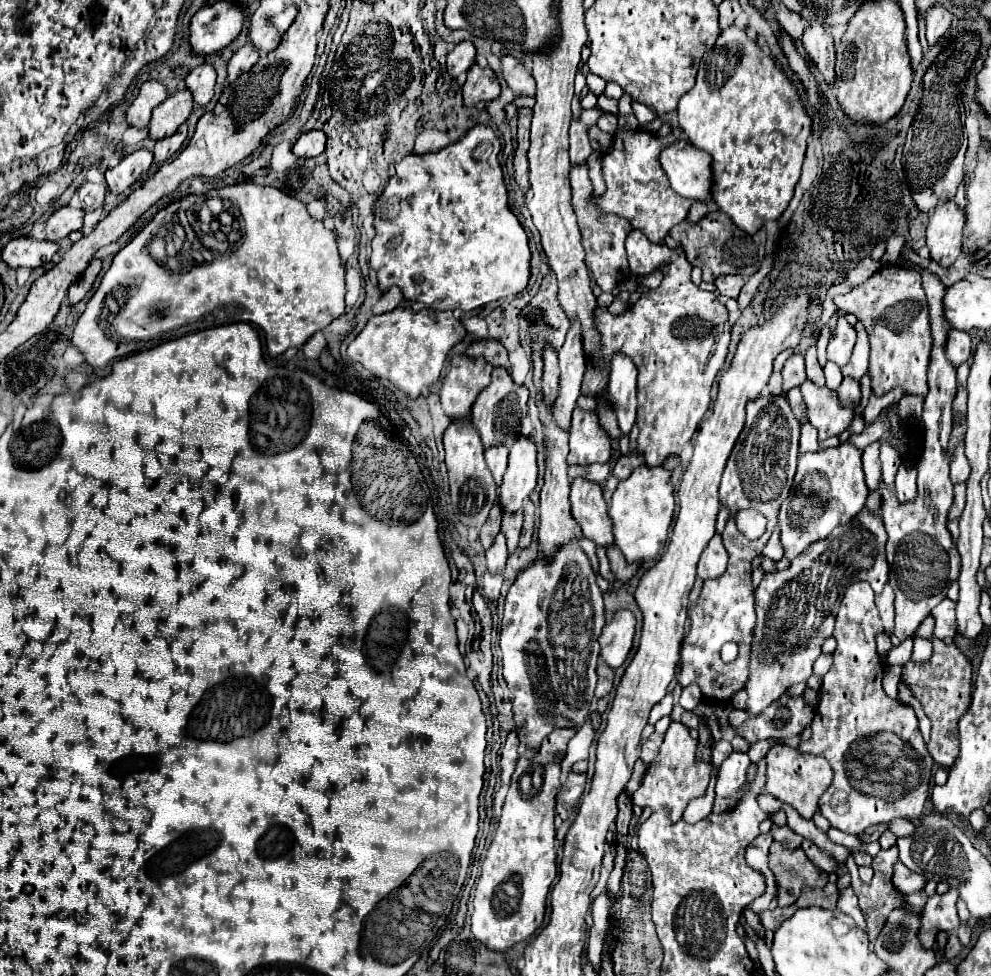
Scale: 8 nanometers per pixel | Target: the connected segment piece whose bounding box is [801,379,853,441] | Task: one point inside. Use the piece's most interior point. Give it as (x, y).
(826, 415)

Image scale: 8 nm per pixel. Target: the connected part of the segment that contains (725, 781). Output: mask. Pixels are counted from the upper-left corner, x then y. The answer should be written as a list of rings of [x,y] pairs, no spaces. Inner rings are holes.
[[[733,751],[719,769],[717,787],[715,787],[715,813],[731,811],[741,799],[741,785],[745,783],[745,771],[751,765],[751,759],[743,751]]]

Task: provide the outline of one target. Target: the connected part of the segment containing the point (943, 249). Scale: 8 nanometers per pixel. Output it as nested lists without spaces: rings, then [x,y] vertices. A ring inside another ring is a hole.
[[[941,201],[933,213],[929,213],[927,225],[927,247],[931,259],[943,269],[949,267],[961,253],[961,229],[965,217],[959,207],[951,201]]]

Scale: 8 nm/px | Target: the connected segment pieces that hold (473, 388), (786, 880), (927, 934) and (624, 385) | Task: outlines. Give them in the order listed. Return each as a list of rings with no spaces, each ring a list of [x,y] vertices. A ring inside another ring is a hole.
[[[453,357],[449,373],[443,381],[443,389],[439,393],[443,411],[451,419],[467,417],[479,391],[489,385],[491,371],[493,367],[483,357]]]
[[[777,841],[769,849],[769,869],[777,879],[781,907],[793,905],[803,887],[825,887],[829,883],[829,873],[815,867],[801,847],[787,849]]]
[[[949,889],[945,895],[929,897],[921,913],[921,927],[917,933],[923,947],[931,949],[935,945],[935,935],[939,931],[952,933],[959,929],[961,920],[956,907],[957,899],[959,899],[957,889]],[[933,929],[935,929],[935,935],[933,935]]]
[[[617,353],[611,359],[609,375],[609,399],[615,405],[621,435],[627,435],[635,423],[637,409],[637,367],[635,363]]]

